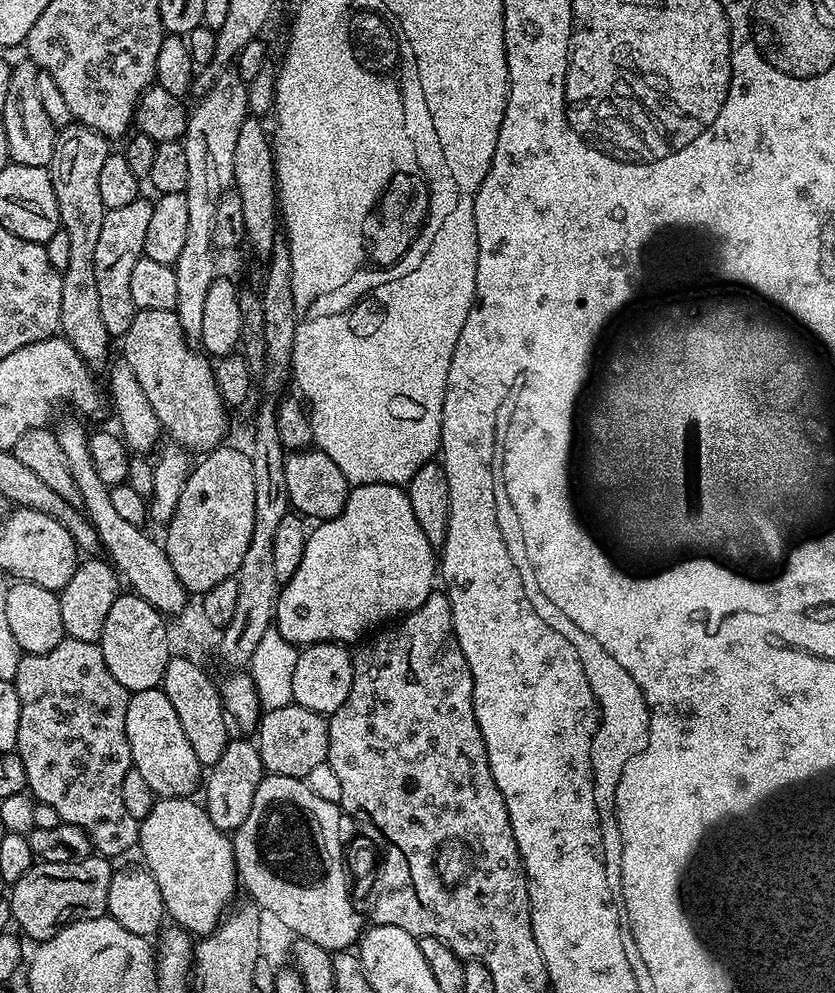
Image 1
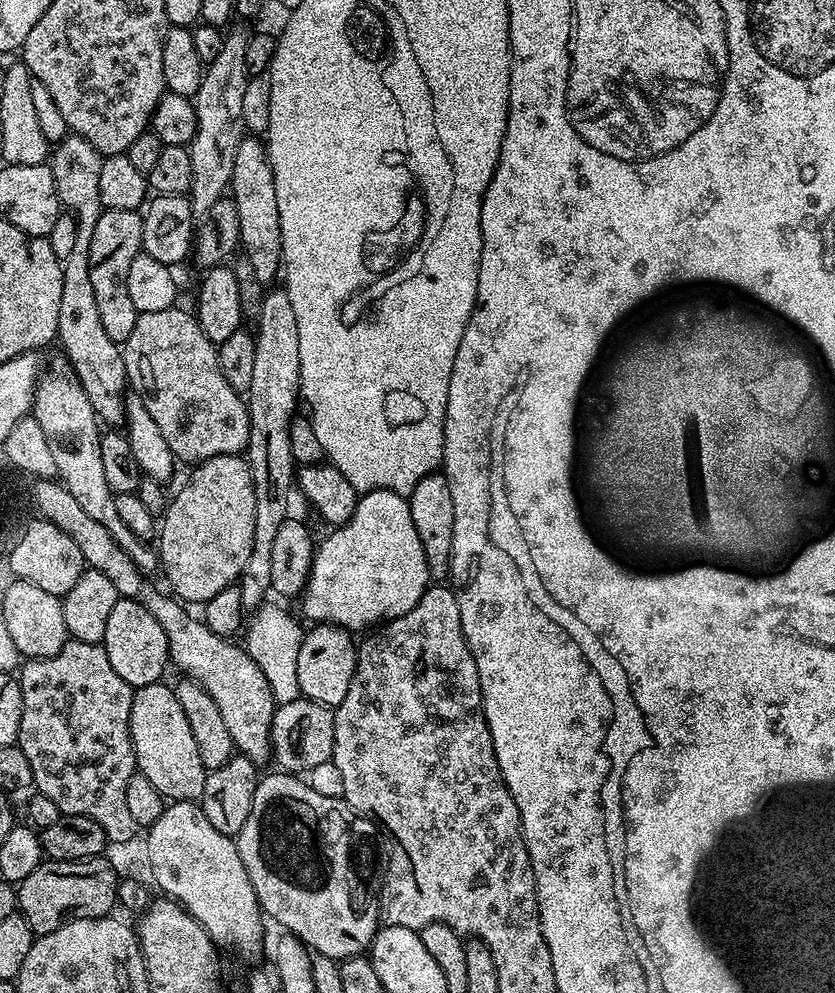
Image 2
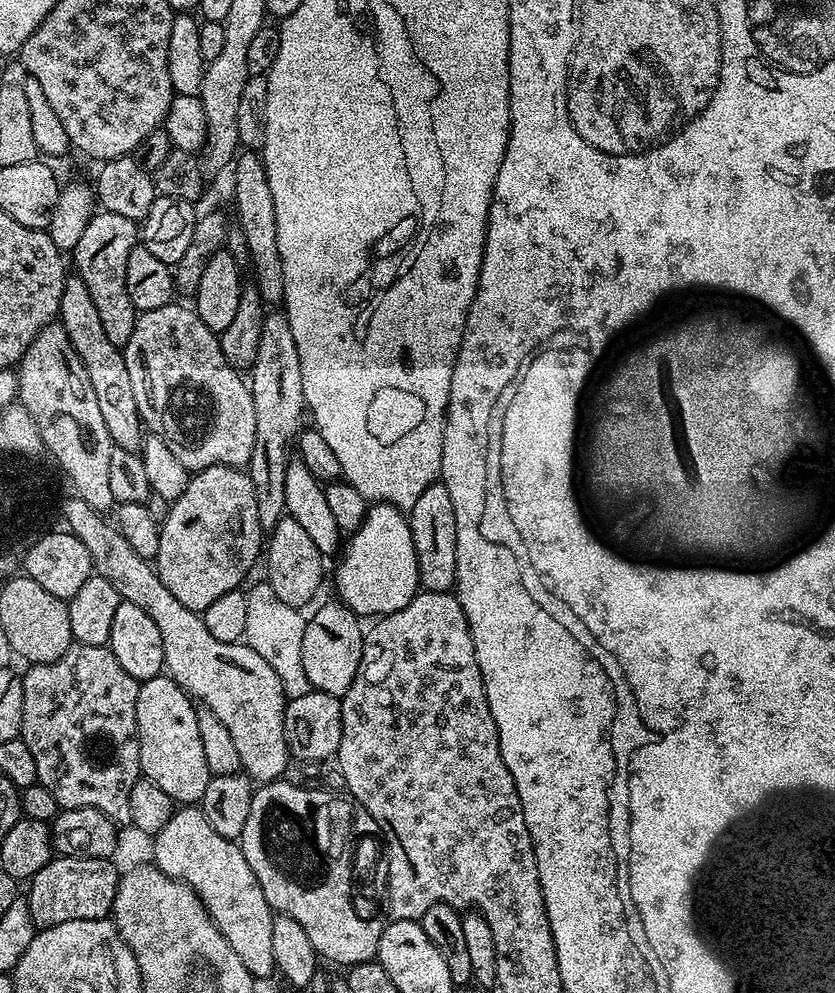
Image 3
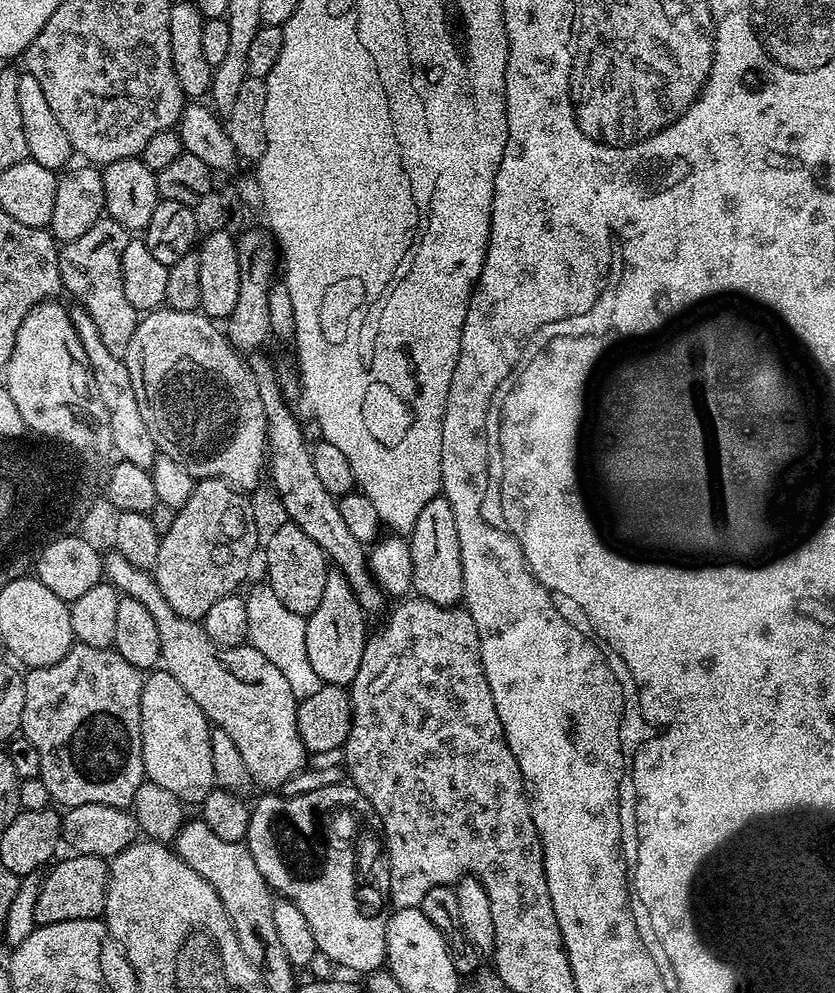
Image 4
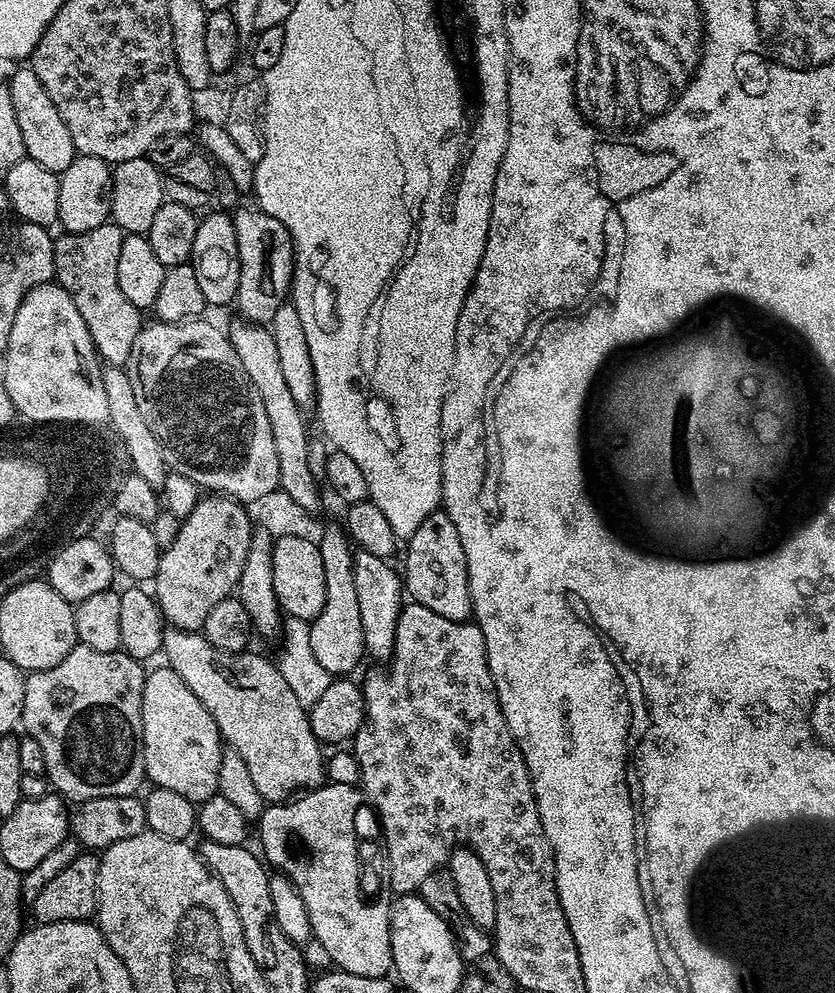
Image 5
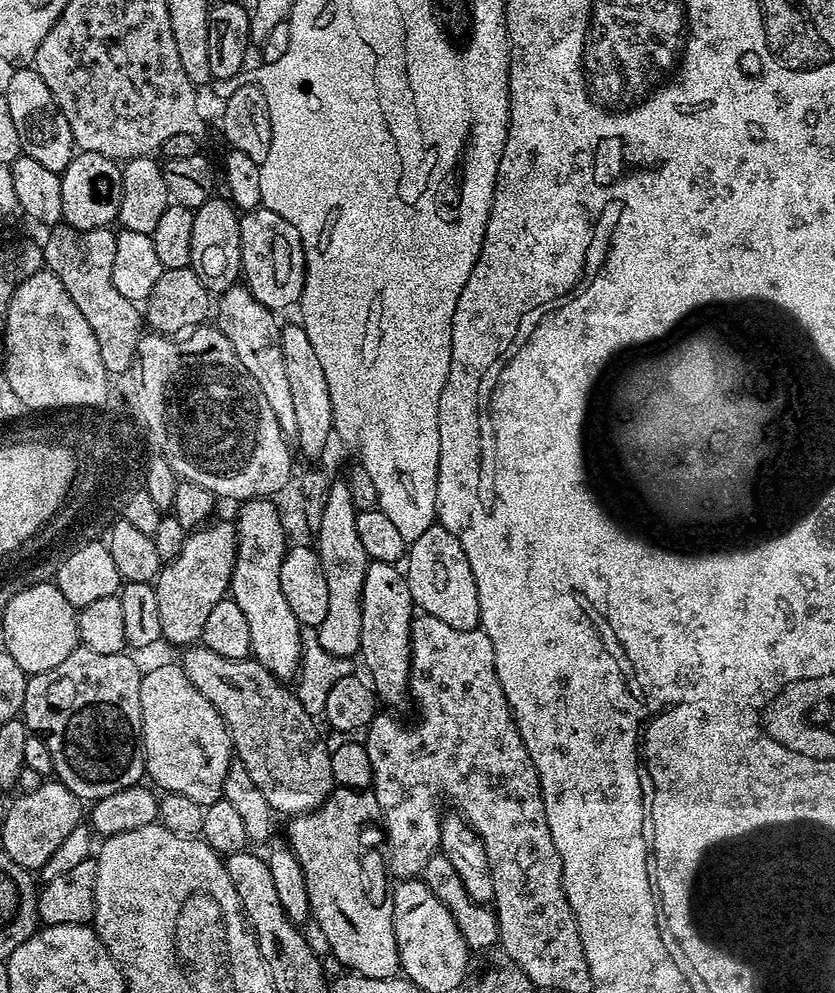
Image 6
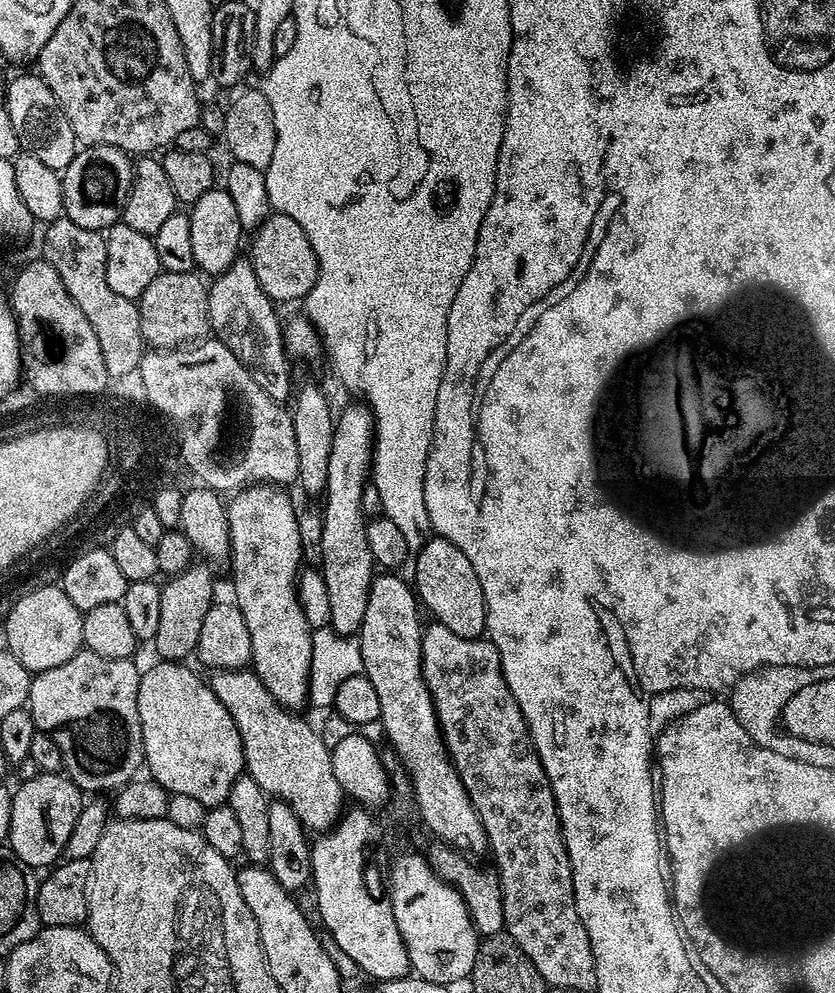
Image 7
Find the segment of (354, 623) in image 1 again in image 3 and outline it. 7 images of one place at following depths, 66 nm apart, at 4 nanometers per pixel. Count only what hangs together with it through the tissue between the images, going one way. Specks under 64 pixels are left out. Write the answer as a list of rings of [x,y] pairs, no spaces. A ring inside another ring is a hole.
[[[376,502],[369,507],[364,525],[347,537],[339,560],[340,565],[336,568],[339,603],[345,604],[361,618],[394,614],[405,608],[421,591],[418,558],[408,517],[390,504]]]

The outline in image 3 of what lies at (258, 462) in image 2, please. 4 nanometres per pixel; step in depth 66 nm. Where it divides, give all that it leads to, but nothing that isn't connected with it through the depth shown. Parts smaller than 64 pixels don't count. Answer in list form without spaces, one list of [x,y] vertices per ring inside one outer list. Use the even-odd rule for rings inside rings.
[[[272,310],[265,315],[262,334],[258,334],[258,354],[252,363],[250,375],[254,398],[254,450],[248,459],[246,471],[254,482],[258,522],[261,529],[271,530],[285,515],[286,466],[290,459],[290,443],[301,427],[300,415],[306,412],[298,342],[294,342],[294,330],[290,330],[290,322],[283,311]]]

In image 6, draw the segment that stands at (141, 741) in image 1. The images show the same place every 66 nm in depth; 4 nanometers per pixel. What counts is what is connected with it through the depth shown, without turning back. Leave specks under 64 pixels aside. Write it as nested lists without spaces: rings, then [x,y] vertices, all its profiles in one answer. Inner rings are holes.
[[[160,664],[143,673],[140,677],[140,701],[142,702],[142,734],[144,735],[144,767],[147,779],[161,793],[173,792],[174,794],[186,794],[193,802],[205,806],[224,799],[224,783],[226,774],[232,768],[234,749],[232,739],[228,733],[226,722],[218,710],[186,678],[183,667],[176,664]]]

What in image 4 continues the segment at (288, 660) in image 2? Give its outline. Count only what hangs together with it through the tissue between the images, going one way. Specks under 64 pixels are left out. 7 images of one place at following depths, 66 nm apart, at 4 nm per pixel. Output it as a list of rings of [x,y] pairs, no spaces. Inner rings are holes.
[[[260,582],[246,592],[246,614],[248,615],[247,643],[256,648],[258,654],[262,654],[262,658],[274,662],[275,668],[286,677],[286,683],[290,685],[290,690],[297,701],[305,700],[310,694],[318,691],[322,682],[318,674],[314,674],[314,666],[310,666],[310,658],[306,655],[307,619],[286,610],[266,582]]]

